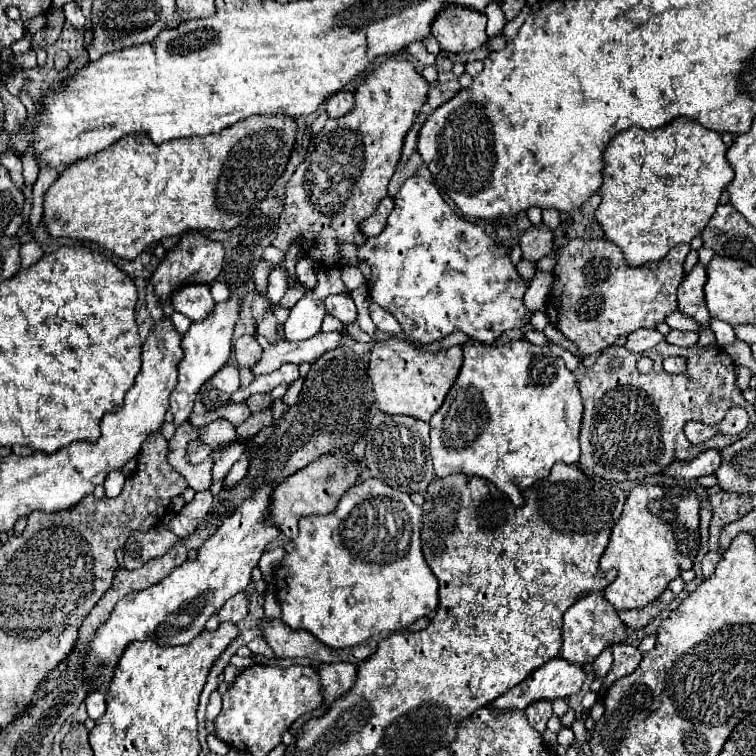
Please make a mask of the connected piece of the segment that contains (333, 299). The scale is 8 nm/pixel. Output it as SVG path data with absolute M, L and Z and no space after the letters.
M332 294L330 298L324 298L326 312L338 318L342 324L352 324L358 318L358 310L354 300L348 294Z

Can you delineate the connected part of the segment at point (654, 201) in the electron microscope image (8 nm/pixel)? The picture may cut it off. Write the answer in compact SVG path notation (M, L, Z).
M676 118L656 130L628 128L610 140L604 150L604 182L600 186L602 202L596 210L596 220L606 238L624 252L624 260L630 266L662 260L670 248L684 242L688 244L708 226L722 188L734 178L734 170L728 166L724 154L726 144L722 142L722 136L690 118Z

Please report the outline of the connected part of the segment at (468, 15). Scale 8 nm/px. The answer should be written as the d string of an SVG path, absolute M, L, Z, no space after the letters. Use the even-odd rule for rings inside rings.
M446 8L432 24L432 36L450 54L466 54L486 44L486 16L468 8Z

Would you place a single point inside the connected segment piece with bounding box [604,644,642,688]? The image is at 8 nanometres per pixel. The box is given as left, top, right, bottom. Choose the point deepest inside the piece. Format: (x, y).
(626, 658)

